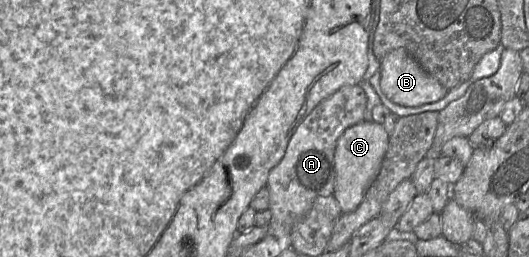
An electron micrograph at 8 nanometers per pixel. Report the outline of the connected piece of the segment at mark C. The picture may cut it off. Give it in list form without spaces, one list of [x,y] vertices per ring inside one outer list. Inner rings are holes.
[[[361,121],[347,128],[338,138],[334,153],[335,186],[333,196],[342,214],[354,211],[379,174],[389,144],[389,135],[382,124]]]

